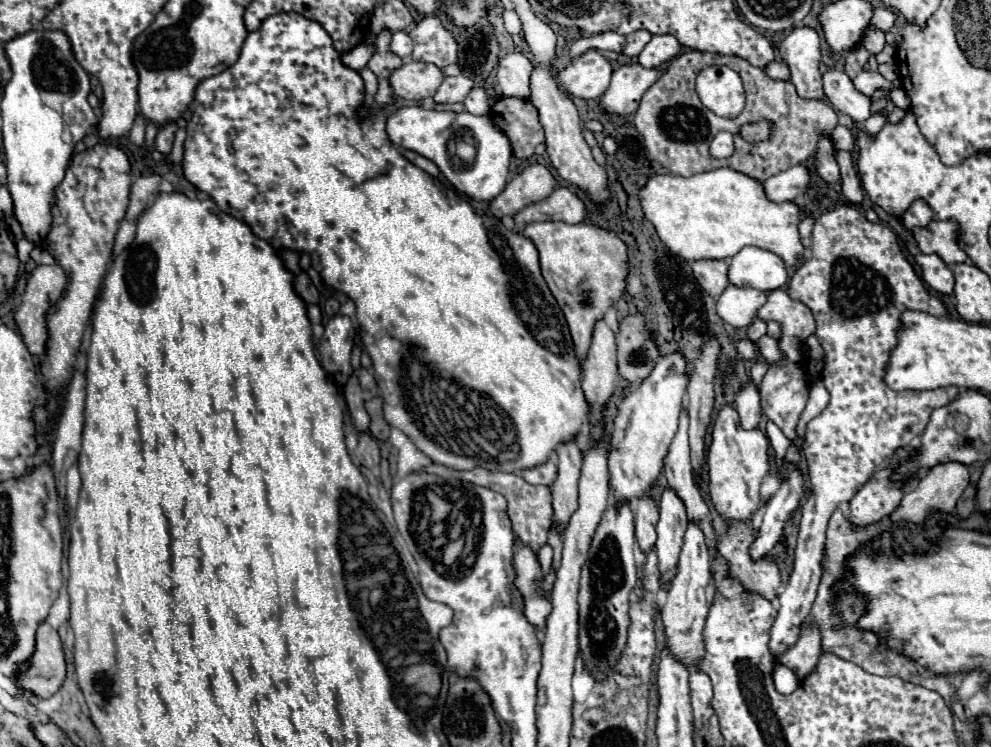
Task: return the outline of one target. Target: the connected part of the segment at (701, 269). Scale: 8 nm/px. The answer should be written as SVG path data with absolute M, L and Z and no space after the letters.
M698 260L692 262L692 272L696 282L712 296L718 298L724 288L728 288L728 264L724 260Z

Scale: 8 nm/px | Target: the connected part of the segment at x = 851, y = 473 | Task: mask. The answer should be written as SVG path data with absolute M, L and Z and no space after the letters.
M838 206L818 216L814 222L814 230L812 230L812 252L802 262L802 266L794 272L790 286L788 286L788 294L794 300L804 302L816 318L816 336L820 340L820 346L824 348L822 382L830 394L830 402L816 418L808 422L808 428L806 428L804 456L808 462L808 474L810 474L810 496L806 504L802 506L794 568L792 568L788 584L778 596L778 616L774 620L770 644L768 644L774 658L778 658L786 648L790 648L798 640L800 624L806 620L806 616L810 614L812 602L816 600L818 584L822 578L820 562L824 554L826 528L828 528L828 520L832 512L838 506L836 502L842 502L842 500L848 502L876 474L876 470L880 470L890 458L894 458L894 454L900 448L916 444L928 424L932 410L950 404L960 394L956 386L924 390L924 392L910 392L910 390L894 392L882 380L884 366L888 362L888 354L896 346L900 314L906 308L910 308L910 310L922 310L934 316L946 316L944 304L916 276L914 268L900 252L894 232L886 224L882 222L874 224L866 220L866 216L860 214L854 206Z

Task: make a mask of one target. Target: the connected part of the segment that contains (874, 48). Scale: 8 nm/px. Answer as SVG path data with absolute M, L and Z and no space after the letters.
M870 26L870 28L866 30L860 46L866 48L868 52L872 52L872 54L878 54L878 52L884 48L884 32L878 30L878 28L874 28L874 26Z

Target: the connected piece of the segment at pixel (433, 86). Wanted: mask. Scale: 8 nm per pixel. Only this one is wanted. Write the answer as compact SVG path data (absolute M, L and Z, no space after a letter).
M408 62L390 76L392 92L404 100L422 100L434 96L442 80L444 80L442 70L436 68L434 64L424 62Z

